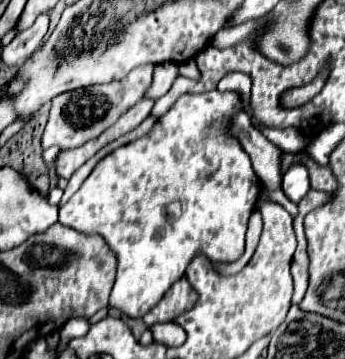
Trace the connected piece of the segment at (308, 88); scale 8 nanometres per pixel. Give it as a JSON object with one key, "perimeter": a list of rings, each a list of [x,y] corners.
{"perimeter":[[[325,68],[308,85],[284,92],[280,98],[280,105],[288,109],[305,104],[322,90],[328,76],[329,69]]]}

